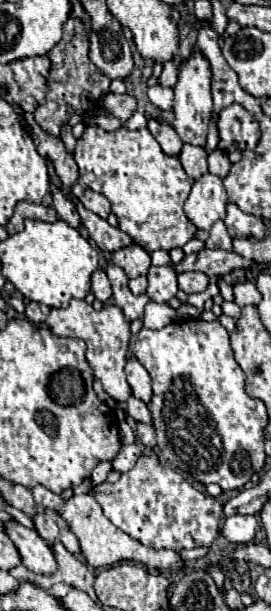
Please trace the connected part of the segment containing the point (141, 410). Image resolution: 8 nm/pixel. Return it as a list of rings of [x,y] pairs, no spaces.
[[[131,396],[131,398],[125,402],[123,412],[119,412],[119,414],[117,414],[117,416],[119,416],[119,420],[123,420],[123,418],[125,418],[125,414],[129,414],[131,418],[135,418],[137,422],[143,422],[143,424],[149,424],[149,422],[151,422],[151,414],[149,414],[147,404],[145,404],[143,400],[135,398],[135,396]]]

